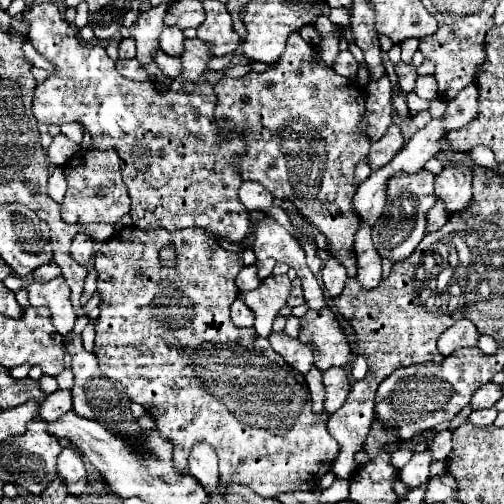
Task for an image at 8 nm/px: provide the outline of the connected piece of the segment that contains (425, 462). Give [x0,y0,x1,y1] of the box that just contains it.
[399,450,431,488]

